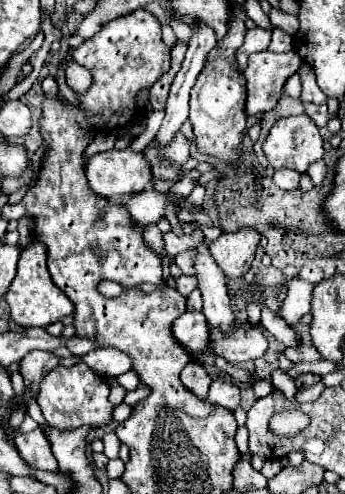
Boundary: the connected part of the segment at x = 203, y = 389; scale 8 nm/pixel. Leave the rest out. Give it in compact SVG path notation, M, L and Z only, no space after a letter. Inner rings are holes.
M191 361L181 371L181 383L183 383L185 389L195 393L199 399L205 399L207 391L209 391L209 385L211 385L211 377L207 375L207 371L201 363Z

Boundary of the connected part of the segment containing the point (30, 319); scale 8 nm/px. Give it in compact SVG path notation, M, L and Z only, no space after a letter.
M33 241L21 251L21 257L17 263L17 275L5 295L5 301L11 307L11 319L21 327L47 327L55 321L61 321L65 315L73 313L71 299L61 295L61 289L49 277L47 247L43 243Z

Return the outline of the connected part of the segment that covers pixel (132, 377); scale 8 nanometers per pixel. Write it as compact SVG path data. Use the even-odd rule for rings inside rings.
M127 371L127 373L119 375L117 381L119 381L127 391L135 391L135 389L141 385L141 379L139 379L137 371Z

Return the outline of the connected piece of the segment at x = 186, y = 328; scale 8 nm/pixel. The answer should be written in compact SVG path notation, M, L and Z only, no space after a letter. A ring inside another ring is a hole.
M183 313L173 323L173 337L181 347L185 347L189 353L207 353L209 345L209 327L203 313Z

